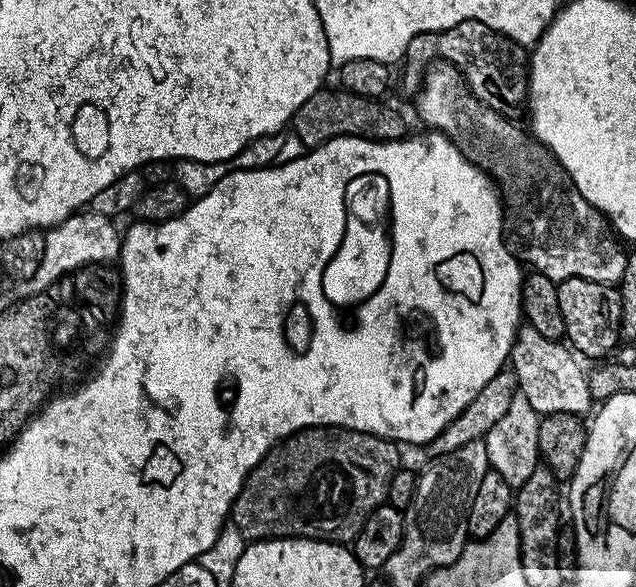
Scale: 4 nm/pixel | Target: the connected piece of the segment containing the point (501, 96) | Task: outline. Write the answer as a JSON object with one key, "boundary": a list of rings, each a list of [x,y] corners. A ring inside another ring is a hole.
{"boundary":[[[462,21],[448,29],[436,33],[422,33],[413,38],[405,54],[405,64],[402,66],[405,92],[416,92],[417,83],[422,82],[427,66],[436,59],[456,65],[467,80],[474,97],[504,115],[511,115],[519,104],[522,106],[527,100],[528,50],[503,34],[485,27],[480,21]]]}

